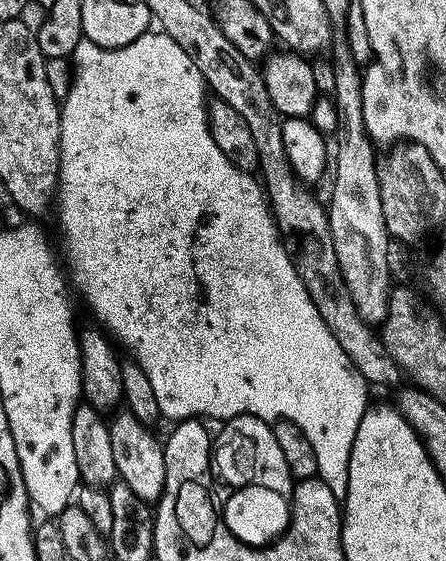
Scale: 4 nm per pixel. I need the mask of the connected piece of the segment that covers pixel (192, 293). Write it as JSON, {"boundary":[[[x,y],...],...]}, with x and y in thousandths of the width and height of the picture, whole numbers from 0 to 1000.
{"boundary":[[[352,57],[323,61],[312,71],[303,71],[303,78],[294,78],[274,89],[233,89],[213,78],[184,73],[173,89],[159,102],[161,116],[161,153],[157,168],[141,178],[141,194],[137,198],[137,330],[132,333],[132,374],[137,367],[137,410],[146,415],[146,446],[155,451],[155,474],[164,480],[164,496],[173,501],[173,510],[182,515],[186,529],[200,537],[200,545],[209,551],[209,560],[220,567],[224,579],[265,611],[274,610],[285,622],[291,624],[296,643],[316,652],[321,663],[330,667],[332,677],[348,695],[348,708],[357,717],[363,747],[381,749],[388,756],[417,752],[424,747],[466,749],[480,745],[487,756],[516,752],[520,745],[543,745],[547,738],[558,738],[567,745],[578,745],[605,756],[632,752],[659,752],[670,763],[679,763],[679,770],[688,777],[688,784],[697,784],[697,799],[706,799],[706,813],[715,820],[715,850],[720,857],[733,863],[733,870],[742,870],[742,877],[751,877],[751,884],[760,889],[774,889],[783,875],[783,857],[787,856],[787,806],[796,799],[796,777],[805,777],[805,756],[814,756],[814,742],[832,727],[827,717],[827,697],[832,688],[818,679],[814,668],[800,660],[796,649],[780,638],[778,629],[769,627],[769,620],[760,617],[760,608],[751,606],[742,586],[726,576],[724,563],[715,560],[715,553],[706,545],[706,537],[691,524],[679,499],[673,497],[670,485],[664,481],[659,455],[641,439],[641,428],[630,419],[630,410],[621,403],[621,396],[612,387],[605,373],[603,355],[590,337],[587,326],[574,316],[552,314],[540,303],[527,301],[518,292],[518,285],[509,285],[509,278],[500,278],[500,271],[491,271],[491,264],[478,248],[478,234],[464,201],[462,184],[451,184],[451,160],[455,162],[455,141],[446,127],[435,125],[428,107],[419,96],[410,93],[401,80],[372,64],[363,64]]]}

